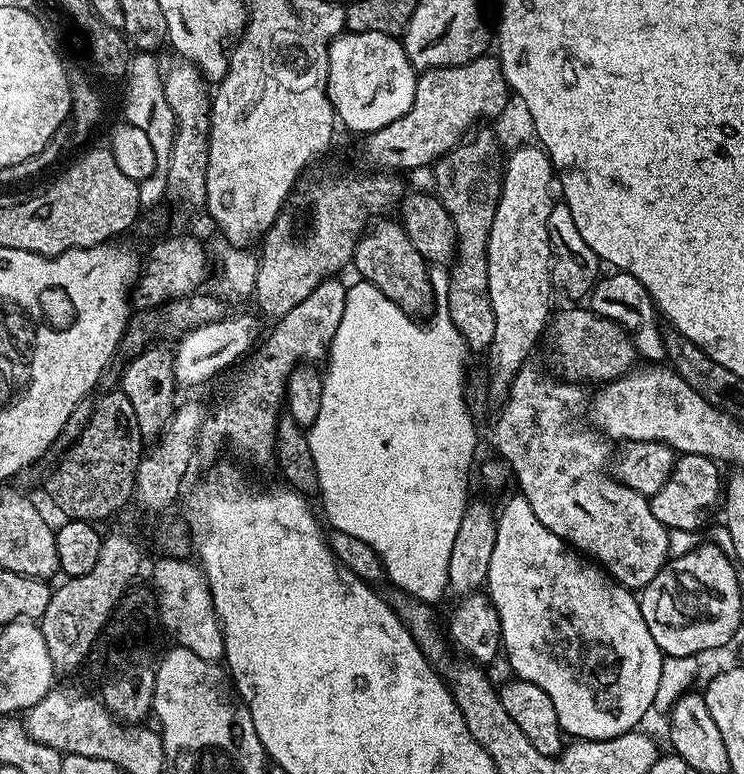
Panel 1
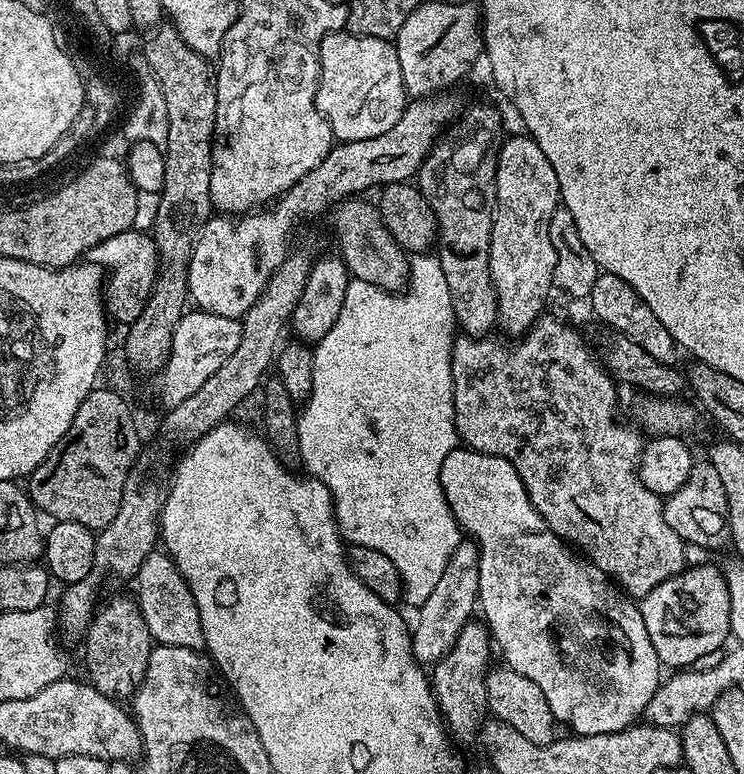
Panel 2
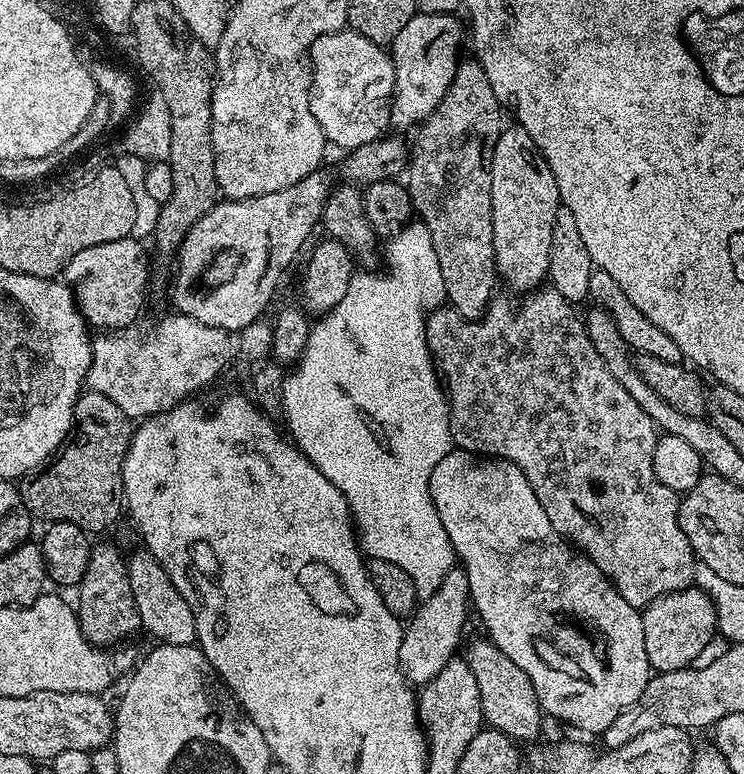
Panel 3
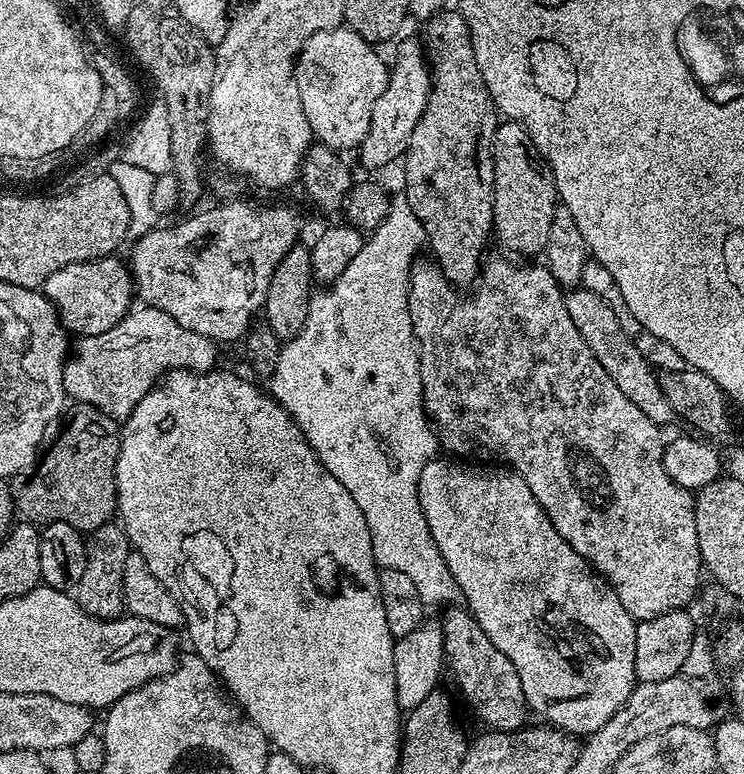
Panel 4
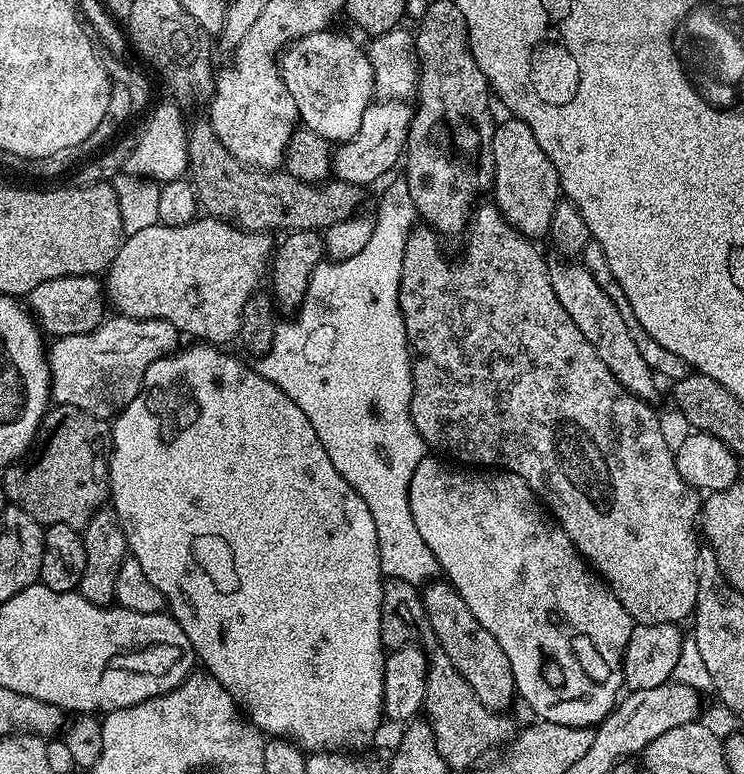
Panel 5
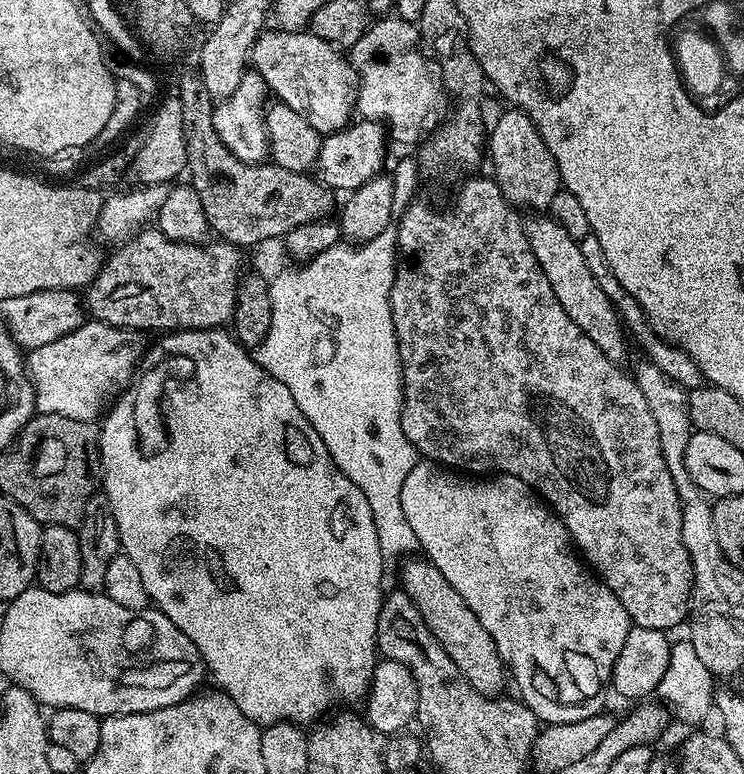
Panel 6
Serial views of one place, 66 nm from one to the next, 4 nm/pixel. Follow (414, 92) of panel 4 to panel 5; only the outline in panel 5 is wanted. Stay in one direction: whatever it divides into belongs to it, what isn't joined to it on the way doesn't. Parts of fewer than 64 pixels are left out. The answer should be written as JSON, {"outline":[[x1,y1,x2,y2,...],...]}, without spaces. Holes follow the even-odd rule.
{"outline":[[385,100,368,105,362,114,362,126,354,138,335,145,332,154,332,176,347,184,369,186,380,180,392,167,401,163,408,146,408,127,412,125,411,107,402,100]]}

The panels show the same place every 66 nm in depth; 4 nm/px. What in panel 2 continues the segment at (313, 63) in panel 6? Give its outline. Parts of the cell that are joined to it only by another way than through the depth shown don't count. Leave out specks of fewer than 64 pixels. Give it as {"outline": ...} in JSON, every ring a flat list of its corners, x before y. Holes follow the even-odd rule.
{"outline":[[347,30,322,38,316,105,337,141,365,140,386,134,402,118,406,107,402,66,398,66,395,43,356,36]]}

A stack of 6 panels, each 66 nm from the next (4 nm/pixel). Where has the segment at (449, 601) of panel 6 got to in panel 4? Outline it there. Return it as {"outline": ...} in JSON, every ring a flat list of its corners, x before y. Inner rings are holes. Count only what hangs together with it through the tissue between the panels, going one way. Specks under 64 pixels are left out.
{"outline":[[467,607,452,608,442,619,444,629,444,659,447,667,452,668,460,688,472,708,485,720,489,729,497,732,517,732,529,723,530,709,526,702,526,694,522,692,522,678,518,678,518,670,514,670,514,662,486,638,486,630,478,626,478,622]]}

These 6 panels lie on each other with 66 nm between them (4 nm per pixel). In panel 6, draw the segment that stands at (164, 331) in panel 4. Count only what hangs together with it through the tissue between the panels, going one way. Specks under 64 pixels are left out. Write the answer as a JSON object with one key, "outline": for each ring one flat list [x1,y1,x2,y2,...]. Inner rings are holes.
{"outline":[[89,319,78,330,63,335,57,341,31,349,25,359,25,371,35,392,37,411,60,414,74,421,97,421,109,407,110,401,133,383,134,373,146,351,146,344,140,341,140,336,139,331,115,328,100,320]]}

